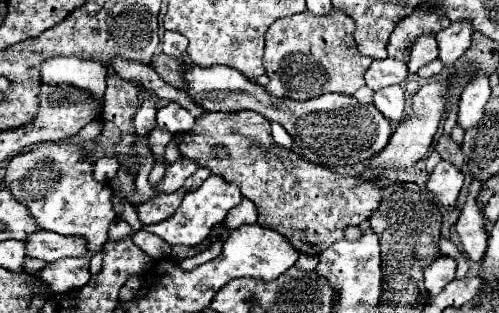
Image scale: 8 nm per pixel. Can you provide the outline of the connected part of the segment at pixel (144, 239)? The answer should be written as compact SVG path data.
M136 231L136 233L132 233L132 241L144 251L144 253L148 253L150 257L154 257L154 259L162 259L162 257L170 257L170 251L172 251L172 247L168 245L168 243L164 243L164 239L160 239L158 235L152 235L152 233L148 233L148 231Z

